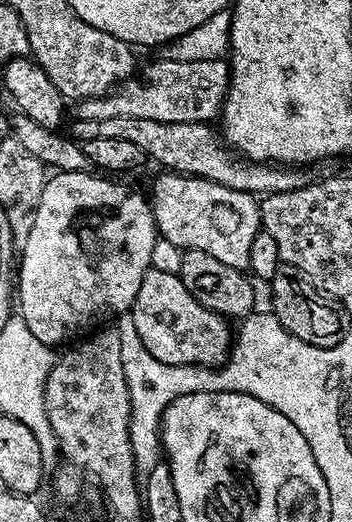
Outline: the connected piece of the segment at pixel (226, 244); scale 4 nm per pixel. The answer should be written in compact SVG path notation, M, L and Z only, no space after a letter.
M160 173L152 183L150 202L159 238L181 249L202 249L217 261L248 271L250 245L262 230L257 196L218 185L197 175Z

